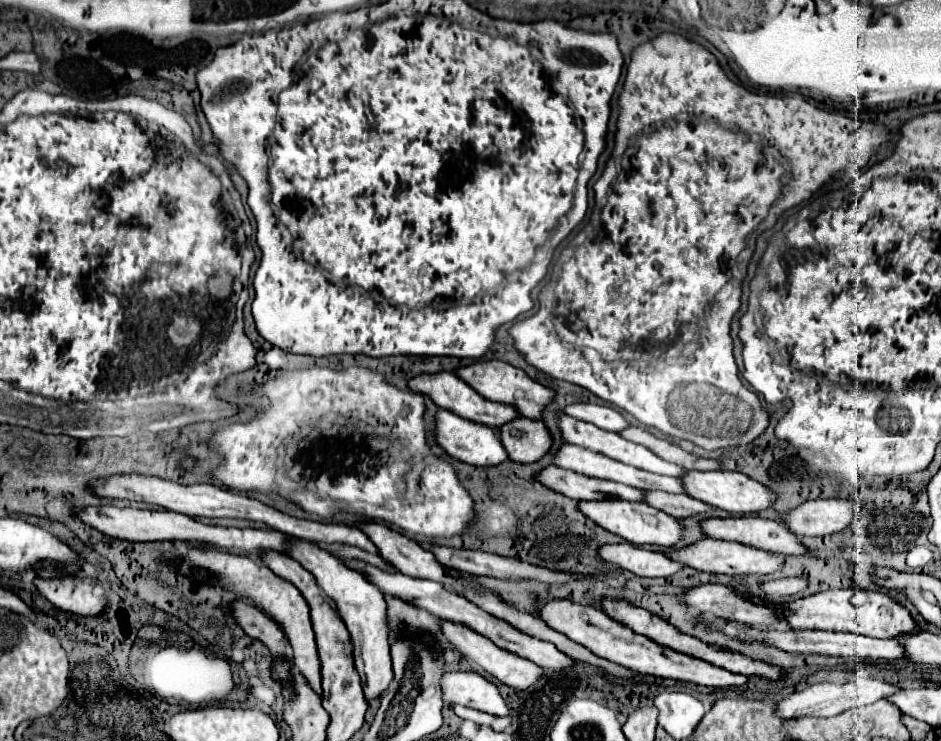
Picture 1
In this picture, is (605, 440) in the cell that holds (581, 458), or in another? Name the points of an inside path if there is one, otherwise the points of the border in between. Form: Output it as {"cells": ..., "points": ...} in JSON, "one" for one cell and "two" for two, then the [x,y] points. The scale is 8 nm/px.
{"cells":"two","points":[[566,442],[592,449],[597,453],[611,457],[611,459],[616,459],[627,465],[632,465],[657,475],[676,477]]}

